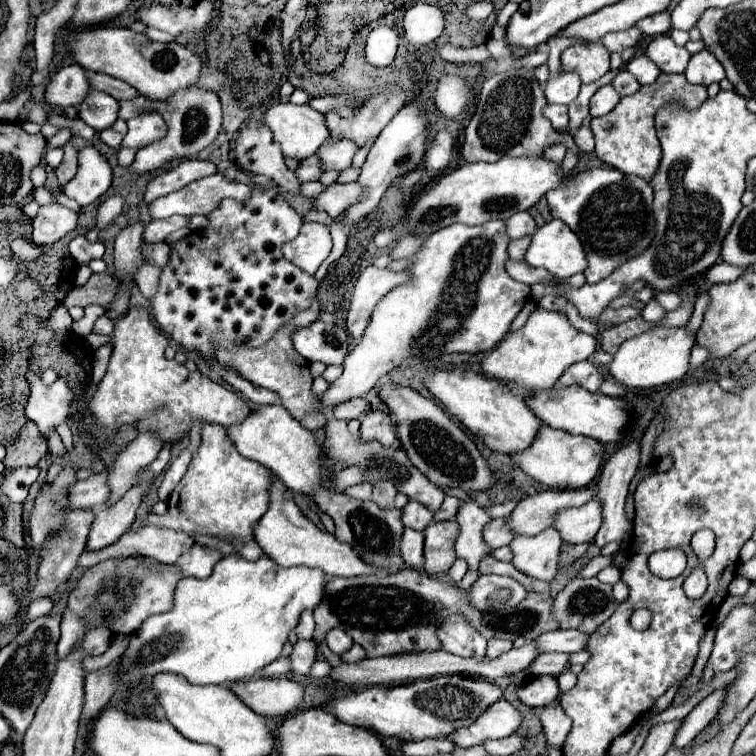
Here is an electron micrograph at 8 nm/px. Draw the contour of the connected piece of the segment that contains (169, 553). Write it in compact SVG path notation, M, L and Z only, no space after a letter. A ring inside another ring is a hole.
M146 525L138 531L128 531L120 541L116 541L110 547L104 547L100 551L86 551L78 559L78 565L88 569L106 559L130 557L134 553L152 557L162 563L172 563L172 561L176 561L176 557L180 557L184 551L188 551L192 543L194 543L194 539L190 535L186 535L184 531Z

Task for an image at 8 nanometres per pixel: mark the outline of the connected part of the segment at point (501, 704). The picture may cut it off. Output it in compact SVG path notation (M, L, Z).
M498 699L472 725L452 731L448 739L456 747L472 747L480 745L484 739L508 737L518 729L520 723L522 723L520 711L516 711L506 699Z

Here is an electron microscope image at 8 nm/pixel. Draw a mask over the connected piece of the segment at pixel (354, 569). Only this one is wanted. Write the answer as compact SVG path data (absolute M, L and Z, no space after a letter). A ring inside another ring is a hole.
M274 477L272 485L272 497L270 497L270 509L264 513L264 517L254 525L254 537L264 555L268 555L278 567L318 567L330 577L360 577L378 573L374 565L368 565L356 557L354 549L350 545L344 545L336 541L334 535L318 529L310 519L306 519L300 509L296 507L292 493L280 483L280 479Z

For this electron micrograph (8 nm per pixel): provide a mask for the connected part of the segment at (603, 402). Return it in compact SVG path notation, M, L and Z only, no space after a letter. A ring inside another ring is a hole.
M552 387L546 391L530 391L526 397L526 405L534 411L536 417L540 417L542 423L554 427L554 429L564 429L574 435L586 435L602 443L610 441L620 441L622 429L628 423L628 413L626 413L626 403L618 397L606 397L602 393L590 393L584 387Z

